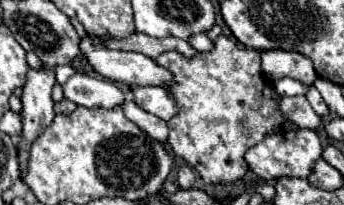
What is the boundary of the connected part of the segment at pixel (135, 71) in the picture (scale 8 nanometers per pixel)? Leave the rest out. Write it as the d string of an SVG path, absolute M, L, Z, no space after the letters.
M94 34L80 38L80 52L100 76L112 82L128 86L164 86L172 82L172 74L158 66L152 58L140 52L110 50L104 46L102 38Z

